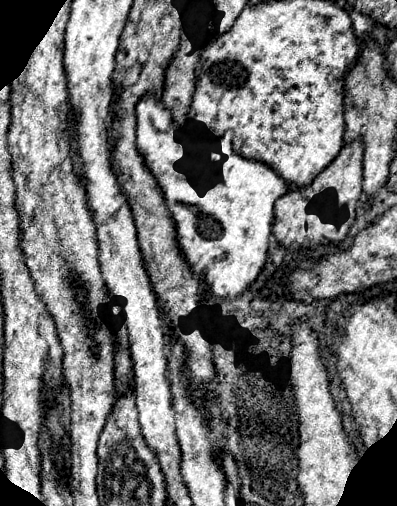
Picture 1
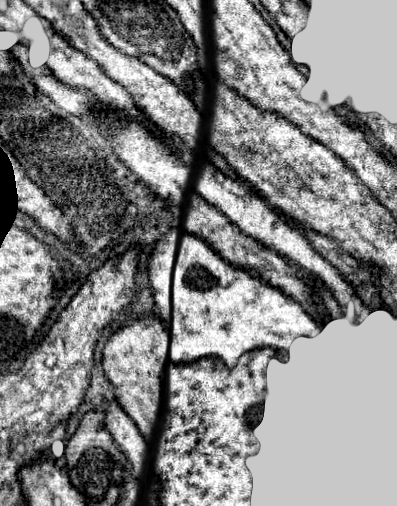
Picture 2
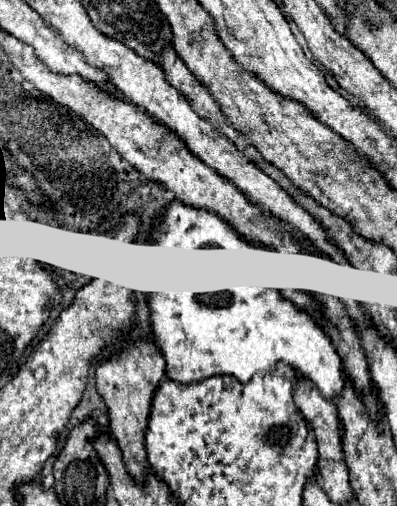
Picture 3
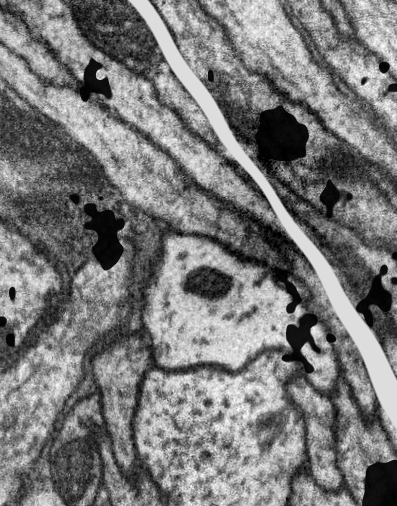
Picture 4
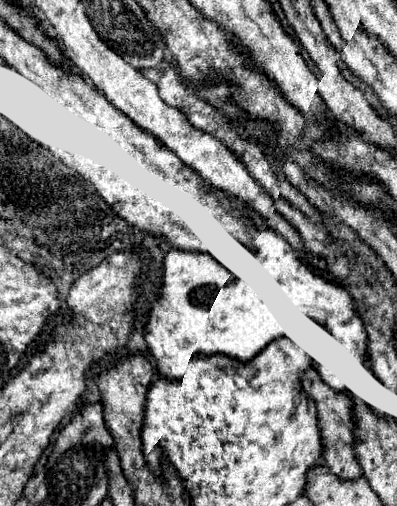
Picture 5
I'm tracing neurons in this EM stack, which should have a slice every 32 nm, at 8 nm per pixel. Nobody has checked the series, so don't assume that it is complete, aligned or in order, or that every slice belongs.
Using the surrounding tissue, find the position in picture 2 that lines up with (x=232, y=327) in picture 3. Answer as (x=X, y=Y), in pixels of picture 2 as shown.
(x=222, y=310)

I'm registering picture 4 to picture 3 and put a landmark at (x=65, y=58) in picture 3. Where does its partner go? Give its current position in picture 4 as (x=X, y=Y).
(x=56, y=71)

